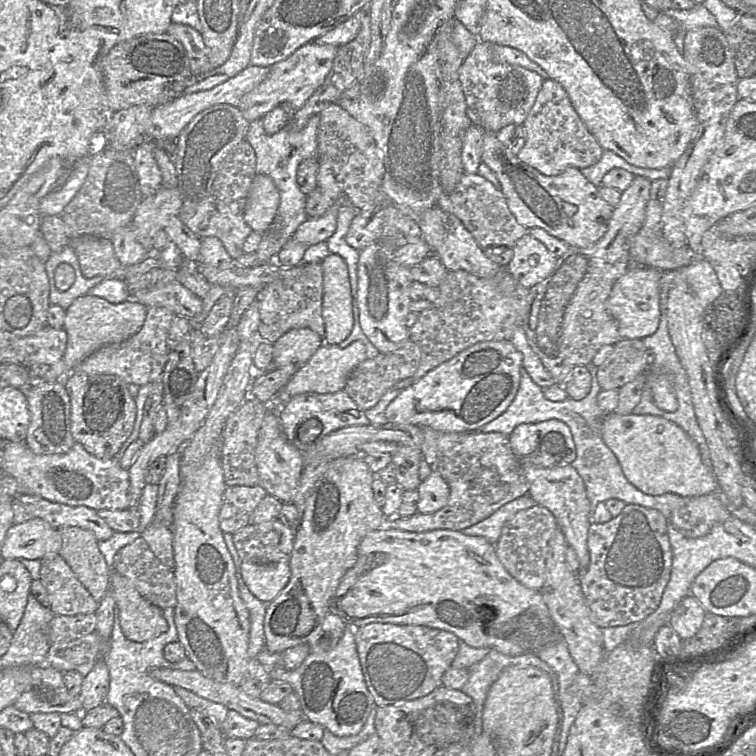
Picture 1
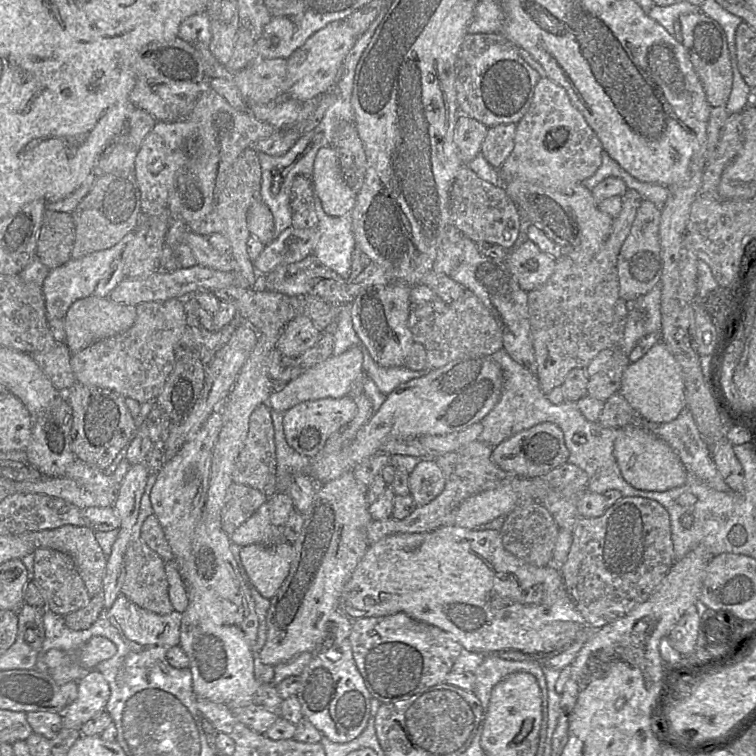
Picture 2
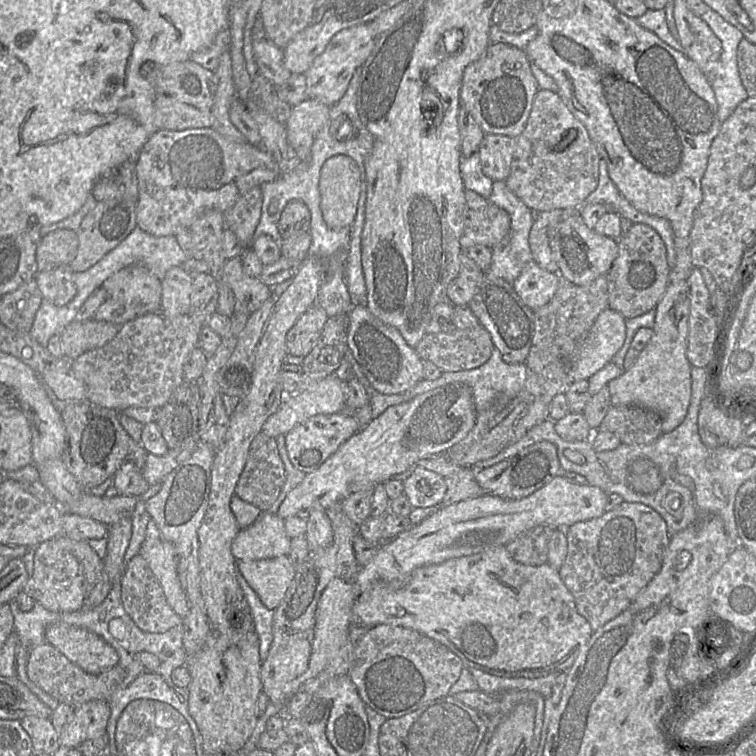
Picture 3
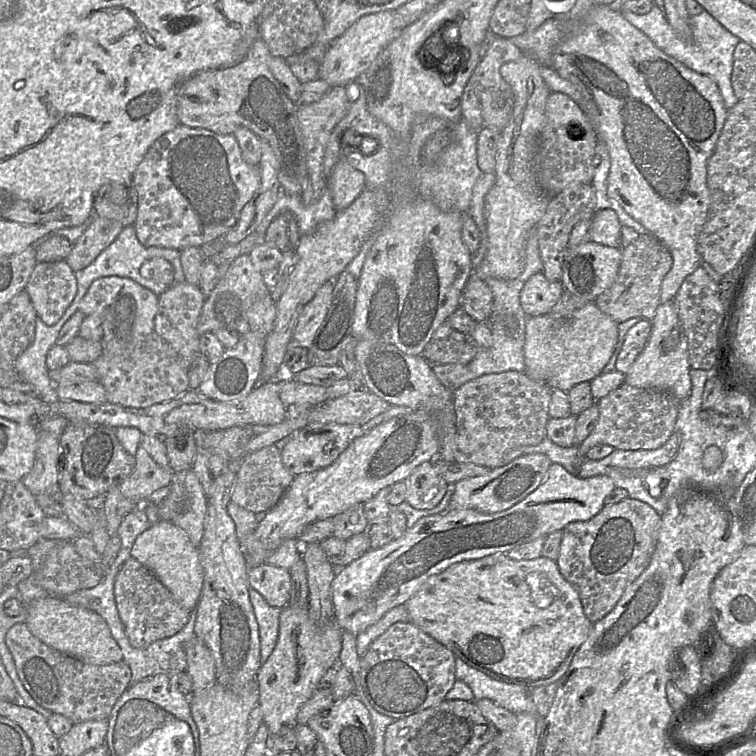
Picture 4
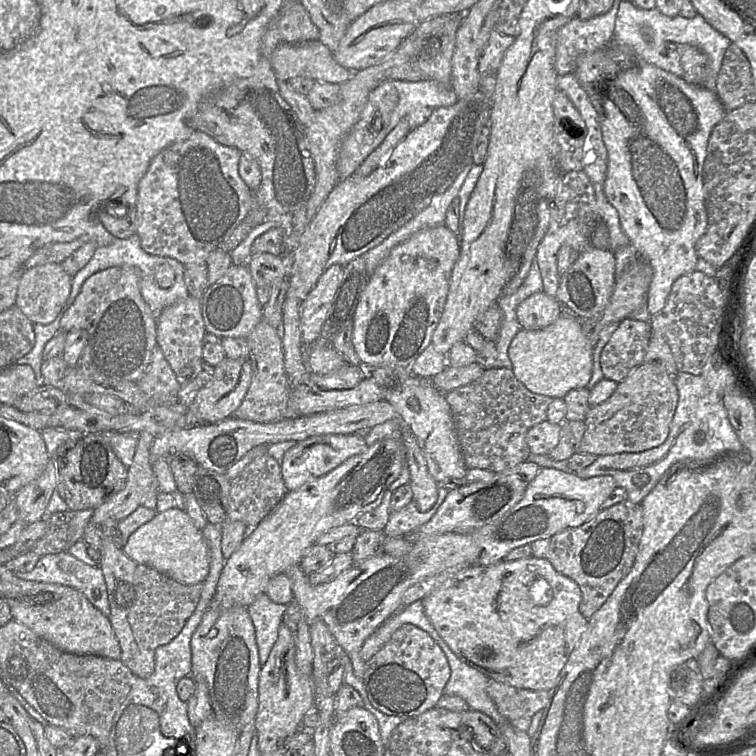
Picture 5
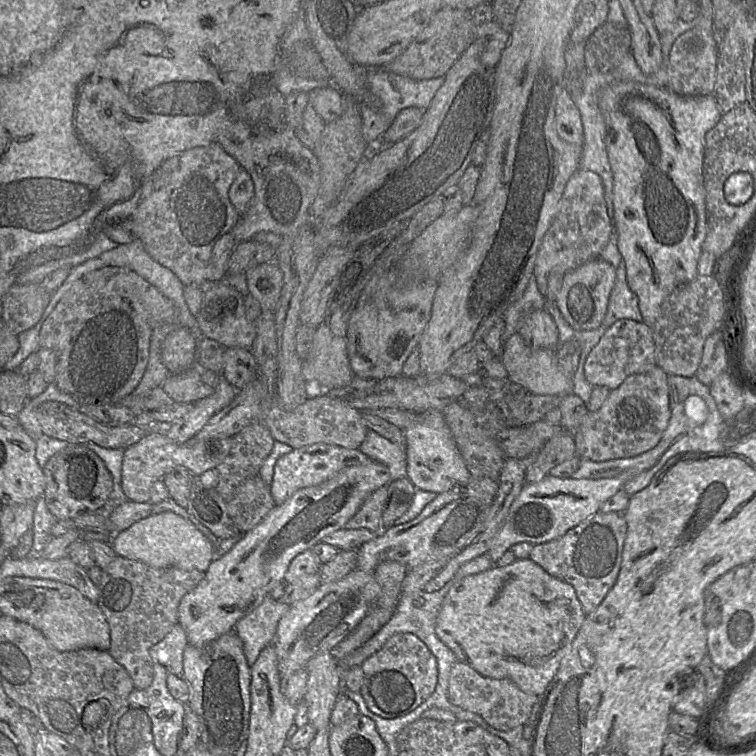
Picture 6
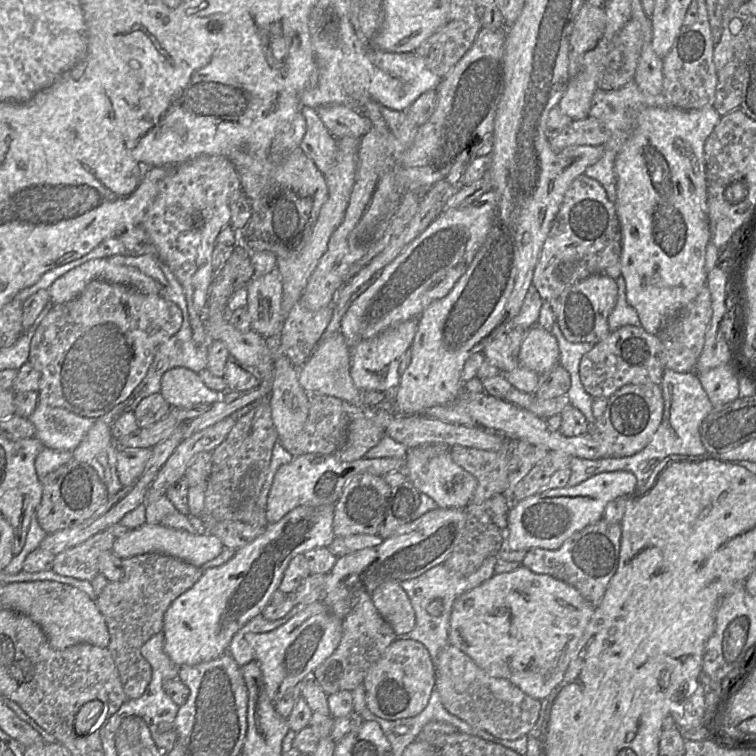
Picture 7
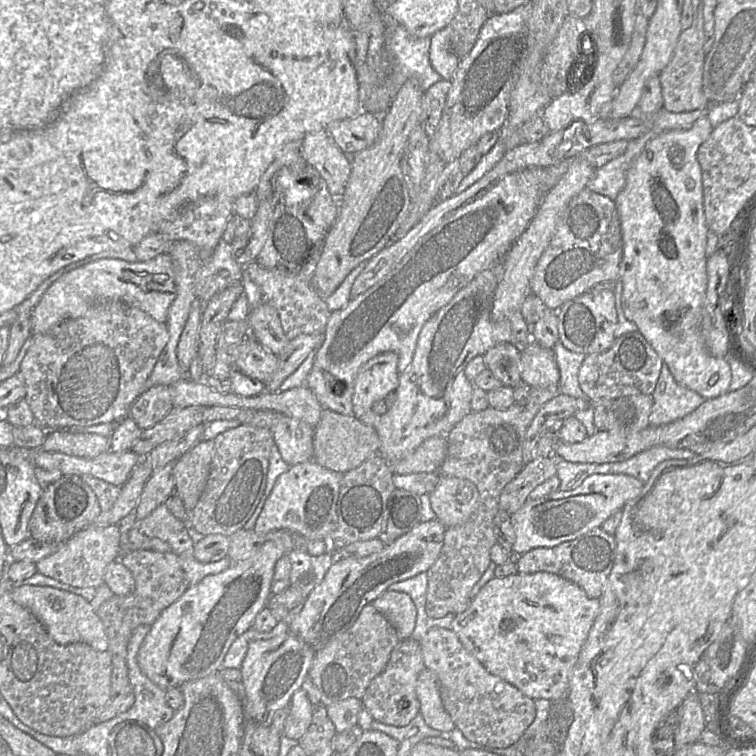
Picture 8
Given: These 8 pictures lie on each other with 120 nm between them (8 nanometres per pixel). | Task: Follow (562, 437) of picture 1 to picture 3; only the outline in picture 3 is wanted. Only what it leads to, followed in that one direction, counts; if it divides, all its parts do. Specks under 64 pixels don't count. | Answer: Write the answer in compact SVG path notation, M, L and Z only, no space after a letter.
M540 441L491 467L476 469L475 479L485 493L505 499L521 499L547 484L560 468L556 446L548 441Z

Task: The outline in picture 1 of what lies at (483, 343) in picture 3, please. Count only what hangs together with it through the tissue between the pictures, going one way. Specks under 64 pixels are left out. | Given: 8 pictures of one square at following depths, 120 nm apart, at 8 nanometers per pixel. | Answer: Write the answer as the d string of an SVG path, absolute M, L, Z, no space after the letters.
M502 269L493 278L480 278L464 270L448 271L438 288L439 298L431 303L428 309L419 313L417 321L409 329L409 339L421 350L419 367L412 376L413 383L430 370L476 343L511 340L515 329L520 326L524 327L529 319L531 293L529 289L521 286L507 269Z

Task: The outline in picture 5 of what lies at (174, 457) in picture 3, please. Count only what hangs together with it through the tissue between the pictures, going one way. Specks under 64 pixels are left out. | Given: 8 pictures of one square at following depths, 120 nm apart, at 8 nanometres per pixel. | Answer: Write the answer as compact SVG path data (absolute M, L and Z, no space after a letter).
M142 431L137 434L138 443L132 464L128 469L125 486L93 510L90 523L101 526L108 519L120 521L142 506L146 493L156 488L150 448L154 436Z

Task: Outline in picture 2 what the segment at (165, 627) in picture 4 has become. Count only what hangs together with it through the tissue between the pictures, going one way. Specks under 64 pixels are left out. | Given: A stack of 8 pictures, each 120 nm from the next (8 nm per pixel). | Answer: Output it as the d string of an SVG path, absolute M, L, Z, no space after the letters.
M132 539L126 551L125 578L121 593L138 607L159 615L174 611L168 594L168 581L165 573L165 561L142 540Z

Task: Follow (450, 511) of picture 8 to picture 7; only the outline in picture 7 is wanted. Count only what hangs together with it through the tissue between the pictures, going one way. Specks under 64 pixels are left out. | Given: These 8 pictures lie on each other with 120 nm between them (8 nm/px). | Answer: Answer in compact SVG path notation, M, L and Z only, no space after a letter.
M422 444L408 449L403 471L413 486L431 497L440 508L466 508L477 487L476 478L452 460L450 447L446 445Z

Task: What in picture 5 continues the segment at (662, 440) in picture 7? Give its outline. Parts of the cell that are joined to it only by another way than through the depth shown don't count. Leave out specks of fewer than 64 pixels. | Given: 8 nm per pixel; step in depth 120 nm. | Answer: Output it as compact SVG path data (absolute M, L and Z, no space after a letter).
M678 372L674 376L674 383L678 391L678 402L668 437L663 444L638 453L624 452L598 456L592 464L575 474L582 479L601 475L612 476L617 486L626 490L628 500L641 504L673 465L696 462L691 464L697 468L707 468L723 454L741 452L744 449L729 421L721 397L707 385L701 375Z

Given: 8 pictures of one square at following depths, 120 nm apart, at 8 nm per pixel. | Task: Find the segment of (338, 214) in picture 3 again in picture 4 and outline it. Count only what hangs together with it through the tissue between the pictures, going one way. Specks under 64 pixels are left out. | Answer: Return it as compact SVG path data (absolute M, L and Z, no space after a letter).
M340 159L332 169L327 188L335 209L341 211L350 206L365 189L365 177L345 159Z

